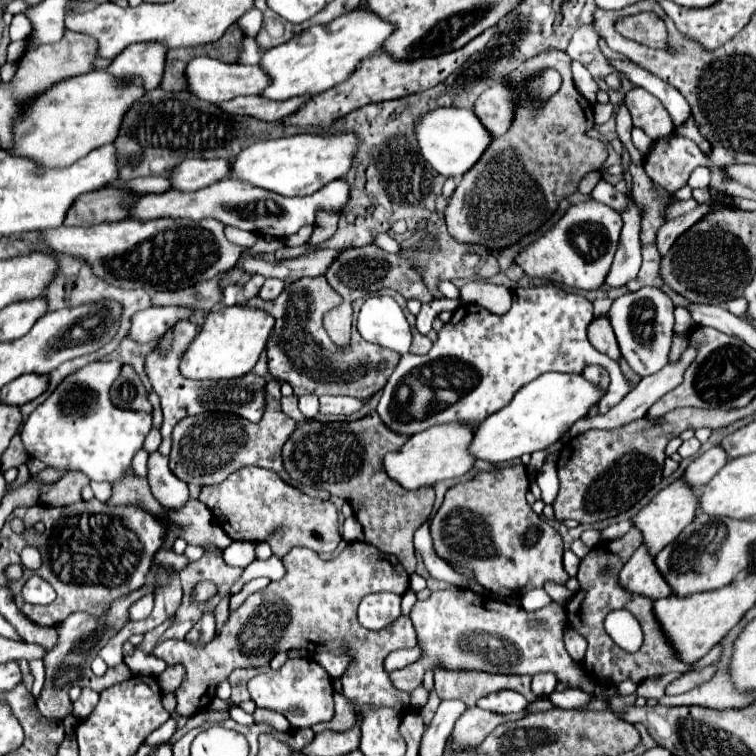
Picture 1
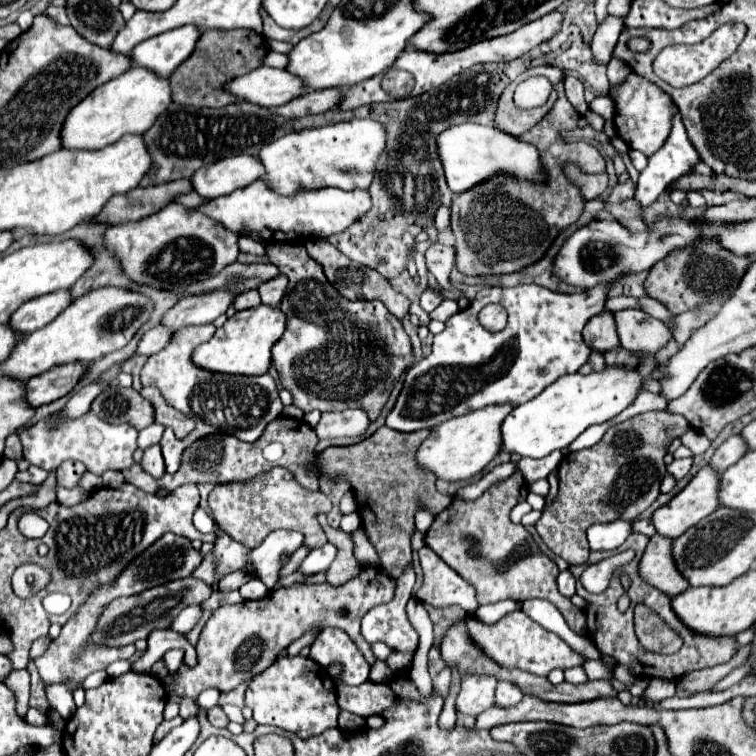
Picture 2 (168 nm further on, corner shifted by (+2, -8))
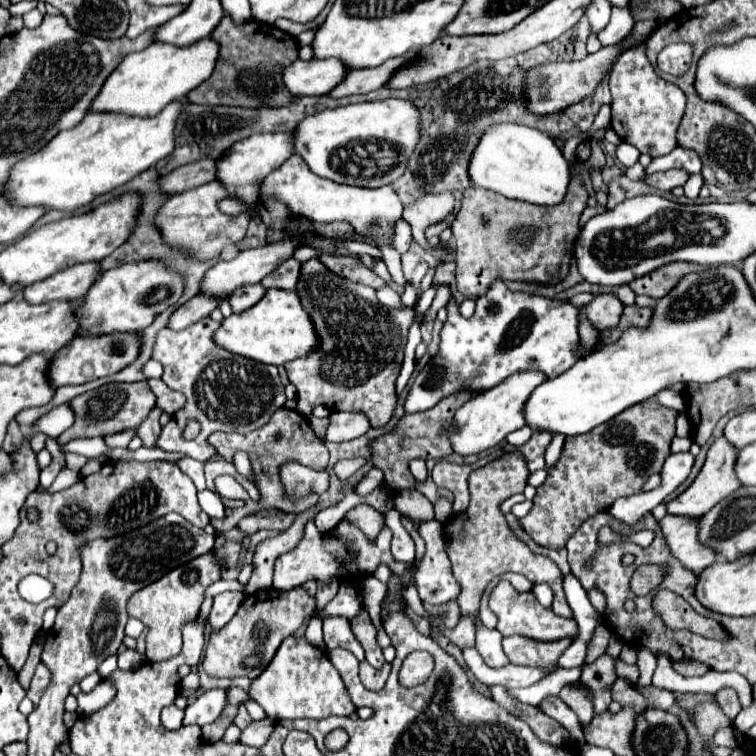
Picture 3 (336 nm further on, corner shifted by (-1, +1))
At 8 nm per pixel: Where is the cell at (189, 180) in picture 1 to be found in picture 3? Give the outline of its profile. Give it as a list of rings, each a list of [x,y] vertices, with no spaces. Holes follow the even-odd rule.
[[[255,134],[251,138],[243,138],[243,142],[235,142],[223,158],[217,160],[217,182],[223,182],[223,188],[237,198],[255,204],[259,198],[261,180],[277,170],[289,156],[293,154],[293,138],[291,134]]]

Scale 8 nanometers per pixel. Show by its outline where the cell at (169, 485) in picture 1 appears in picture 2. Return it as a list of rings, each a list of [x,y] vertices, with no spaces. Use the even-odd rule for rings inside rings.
[[[152,445],[144,451],[144,457],[140,461],[142,469],[146,473],[150,473],[152,477],[162,477],[166,473],[164,469],[164,459],[162,459],[162,453],[160,453],[160,445]]]

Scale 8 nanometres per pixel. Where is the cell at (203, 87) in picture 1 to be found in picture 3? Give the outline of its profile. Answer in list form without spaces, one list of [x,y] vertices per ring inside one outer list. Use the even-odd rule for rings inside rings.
[[[295,60],[283,68],[283,84],[293,96],[323,96],[343,80],[345,66],[335,60]]]

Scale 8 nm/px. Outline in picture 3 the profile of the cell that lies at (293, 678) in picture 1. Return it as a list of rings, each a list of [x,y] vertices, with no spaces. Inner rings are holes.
[[[295,636],[285,638],[273,662],[269,662],[261,676],[251,680],[249,696],[259,702],[265,714],[273,720],[323,720],[329,716],[351,714],[351,710],[355,710],[353,702],[347,696],[343,680],[339,678],[339,672],[327,658],[327,652],[311,646],[305,638]]]

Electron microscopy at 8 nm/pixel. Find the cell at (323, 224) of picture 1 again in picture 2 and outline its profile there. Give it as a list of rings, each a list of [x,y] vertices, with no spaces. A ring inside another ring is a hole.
[[[268,243],[268,245],[266,245],[266,253],[268,253],[268,259],[280,269],[280,273],[284,273],[284,275],[290,279],[290,283],[288,283],[288,293],[284,295],[282,305],[280,305],[280,309],[282,309],[282,311],[286,313],[286,317],[288,317],[288,321],[286,321],[286,333],[284,333],[282,339],[272,347],[272,363],[274,363],[274,367],[276,367],[276,371],[278,371],[278,377],[280,377],[280,383],[284,385],[284,389],[288,389],[288,391],[294,395],[294,405],[300,407],[304,413],[310,413],[310,411],[314,411],[314,409],[318,409],[318,411],[342,411],[342,409],[348,409],[348,407],[360,407],[360,409],[364,409],[364,411],[368,413],[370,421],[376,421],[376,417],[380,415],[382,407],[386,405],[386,401],[388,401],[388,397],[390,397],[390,393],[392,393],[392,389],[394,389],[394,383],[400,379],[400,375],[404,373],[404,369],[412,363],[412,347],[410,347],[408,335],[404,333],[402,323],[396,321],[394,315],[388,313],[388,309],[384,307],[384,303],[380,303],[380,301],[376,301],[376,299],[374,299],[374,301],[366,301],[366,299],[350,301],[350,299],[342,297],[342,295],[328,283],[328,279],[326,279],[324,273],[322,273],[322,267],[306,253],[306,247],[304,247],[302,243]]]

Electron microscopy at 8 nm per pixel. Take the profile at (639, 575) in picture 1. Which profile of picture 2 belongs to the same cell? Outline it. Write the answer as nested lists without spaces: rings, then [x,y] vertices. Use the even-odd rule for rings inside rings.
[[[658,533],[650,539],[650,543],[642,555],[640,575],[650,585],[668,593],[670,597],[688,589],[688,581],[682,577],[682,573],[676,567],[674,557],[672,557],[672,539],[658,535]]]

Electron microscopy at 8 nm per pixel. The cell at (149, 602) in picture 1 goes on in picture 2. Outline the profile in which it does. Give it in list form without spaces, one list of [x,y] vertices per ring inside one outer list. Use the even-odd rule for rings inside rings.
[[[155,629],[148,636],[147,649],[143,656],[132,663],[132,671],[138,673],[150,673],[154,663],[160,660],[168,650],[174,649],[175,647],[185,650],[187,658],[184,659],[188,666],[195,666],[197,662],[195,648],[190,645],[182,634],[171,629]]]

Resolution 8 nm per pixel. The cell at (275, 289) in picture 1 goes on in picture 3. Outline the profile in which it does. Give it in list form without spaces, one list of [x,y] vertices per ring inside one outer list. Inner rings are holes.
[[[289,258],[287,262],[283,262],[283,266],[279,266],[279,270],[267,274],[267,278],[263,278],[261,286],[263,288],[281,288],[281,290],[295,290],[297,278],[299,278],[299,262]]]

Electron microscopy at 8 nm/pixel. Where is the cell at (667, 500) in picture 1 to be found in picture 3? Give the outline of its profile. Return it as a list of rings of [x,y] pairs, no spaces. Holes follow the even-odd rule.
[[[721,436],[719,440],[715,440],[715,444],[709,448],[707,452],[707,460],[701,468],[701,472],[697,474],[697,478],[693,480],[693,484],[679,494],[677,498],[673,498],[671,502],[667,502],[667,512],[671,516],[687,516],[687,518],[701,518],[703,514],[707,514],[719,500],[727,498],[731,492],[735,492],[741,484],[735,476],[735,458],[737,458],[737,450]]]

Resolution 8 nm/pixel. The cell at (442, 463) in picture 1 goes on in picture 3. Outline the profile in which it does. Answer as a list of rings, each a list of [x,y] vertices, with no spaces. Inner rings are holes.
[[[519,372],[509,376],[503,384],[485,390],[485,394],[479,394],[465,402],[453,418],[451,430],[447,430],[447,438],[453,446],[453,452],[459,456],[471,456],[471,454],[481,454],[493,446],[497,446],[509,432],[515,432],[525,426],[525,418],[521,414],[523,404],[527,402],[529,394],[545,380],[543,374],[539,372]]]

